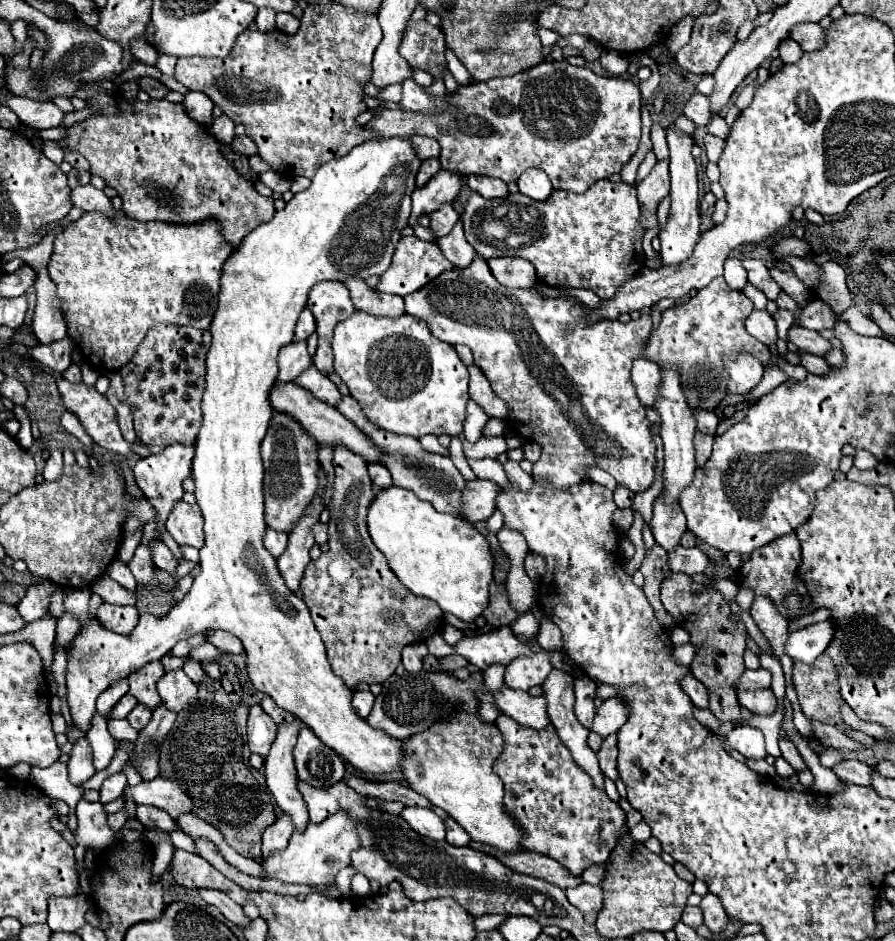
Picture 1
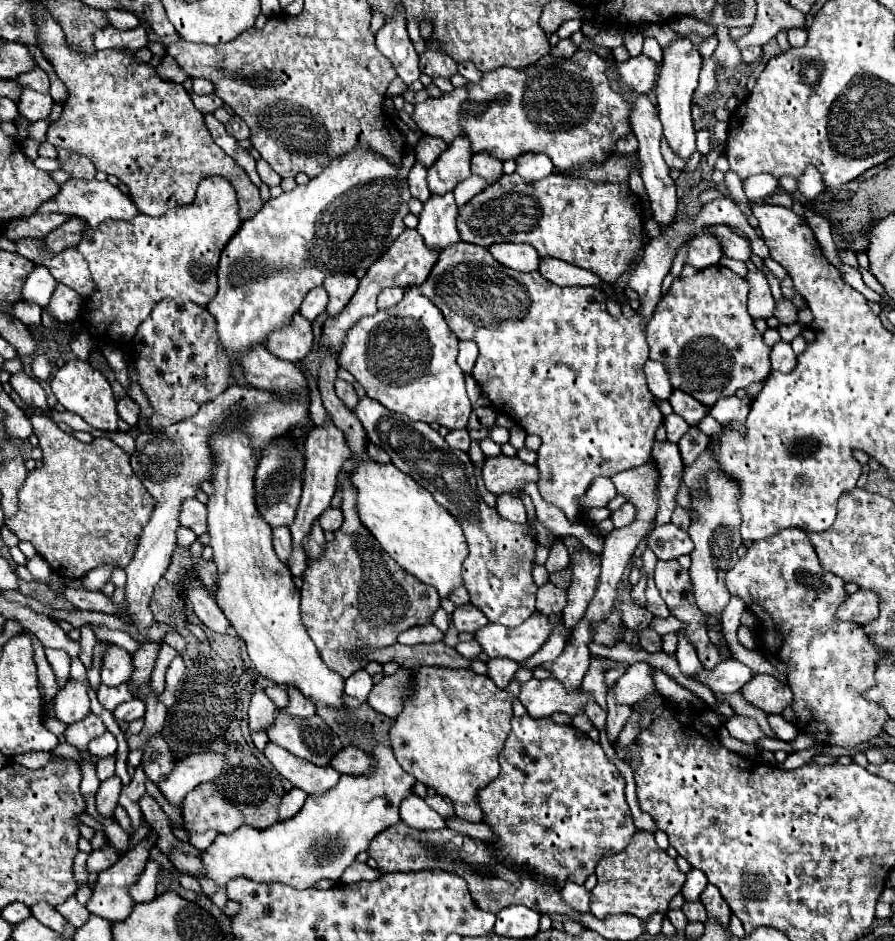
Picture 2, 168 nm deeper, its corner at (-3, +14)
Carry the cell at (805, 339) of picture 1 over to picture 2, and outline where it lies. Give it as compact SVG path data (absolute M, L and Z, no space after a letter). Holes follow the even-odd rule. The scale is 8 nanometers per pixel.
M778 300L774 306L774 318L780 324L794 324L796 322L796 306L790 300Z

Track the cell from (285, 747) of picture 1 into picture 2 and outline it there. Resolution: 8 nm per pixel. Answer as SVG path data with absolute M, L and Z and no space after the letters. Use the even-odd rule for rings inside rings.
M288 686L288 696L290 696L290 704L284 708L288 714L294 714L294 716L312 716L314 714L314 700L312 698L306 698L298 688L294 686Z

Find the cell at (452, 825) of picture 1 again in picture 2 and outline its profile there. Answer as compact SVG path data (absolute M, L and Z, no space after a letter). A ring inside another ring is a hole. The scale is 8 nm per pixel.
M434 794L434 796L426 796L424 802L436 810L442 818L454 818L454 808L452 808L452 802L448 796L440 796L440 794Z

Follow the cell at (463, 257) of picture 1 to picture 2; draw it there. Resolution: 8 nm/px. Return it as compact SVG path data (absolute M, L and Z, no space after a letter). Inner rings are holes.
M470 176L466 178L464 182L460 182L456 188L454 188L454 196L456 196L456 204L458 206L464 206L470 198L474 198L478 192L482 192L486 186L498 182L498 178L494 180L486 180L486 178L480 178L480 176Z

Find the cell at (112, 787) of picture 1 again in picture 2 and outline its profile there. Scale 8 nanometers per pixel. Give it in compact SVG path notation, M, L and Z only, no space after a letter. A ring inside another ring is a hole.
M112 776L100 784L100 788L96 792L96 810L100 816L112 818L114 808L118 806L120 790L122 790L122 784L120 784L118 776Z

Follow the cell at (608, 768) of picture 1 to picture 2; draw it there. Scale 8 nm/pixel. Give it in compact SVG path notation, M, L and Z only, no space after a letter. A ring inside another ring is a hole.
M608 686L608 694L606 694L606 702L608 702L608 722L606 724L608 724L608 740L614 740L618 738L622 726L626 724L632 708L626 704L618 704L610 690L612 686Z

